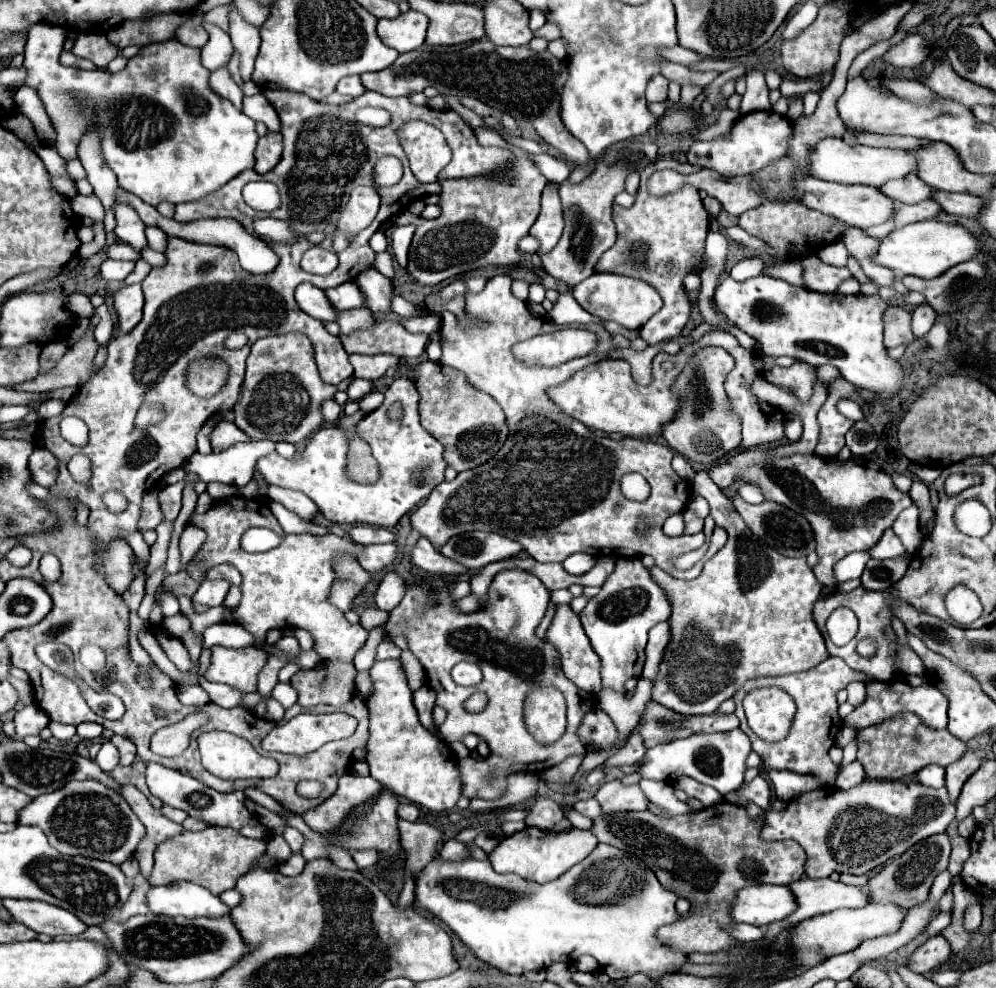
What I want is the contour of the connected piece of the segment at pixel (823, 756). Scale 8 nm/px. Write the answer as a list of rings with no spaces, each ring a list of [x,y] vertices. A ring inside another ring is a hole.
[[[828,658],[822,664],[818,664],[812,670],[806,670],[802,674],[786,674],[786,676],[770,676],[770,678],[754,678],[748,680],[746,684],[742,684],[742,688],[738,688],[738,692],[734,694],[734,702],[736,702],[736,716],[740,718],[740,730],[744,734],[748,734],[750,742],[752,742],[752,750],[756,754],[760,754],[762,762],[770,768],[784,768],[784,770],[792,770],[798,774],[812,774],[818,780],[822,780],[824,786],[834,786],[836,774],[838,774],[838,764],[834,764],[828,756],[828,750],[835,744],[837,732],[841,729],[843,723],[838,714],[837,693],[838,690],[846,688],[850,682],[864,682],[870,684],[874,682],[874,676],[866,676],[864,672],[852,672],[852,668],[840,660],[840,658]],[[760,686],[780,686],[785,692],[790,694],[798,706],[796,714],[794,714],[794,724],[786,736],[786,740],[780,740],[778,744],[766,744],[766,740],[758,738],[744,716],[744,708],[742,708],[742,698],[746,696],[746,692],[760,688]]]

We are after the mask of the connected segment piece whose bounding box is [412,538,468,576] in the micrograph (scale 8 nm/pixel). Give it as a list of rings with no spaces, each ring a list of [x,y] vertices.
[[[420,538],[418,544],[412,550],[412,564],[422,570],[422,572],[430,572],[430,574],[444,574],[444,576],[458,576],[468,572],[468,568],[462,568],[462,564],[458,564],[456,560],[450,560],[446,556],[442,556],[426,538]]]

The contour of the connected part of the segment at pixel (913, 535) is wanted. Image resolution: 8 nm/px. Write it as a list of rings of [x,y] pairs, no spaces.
[[[910,506],[906,508],[894,522],[892,530],[896,532],[896,536],[900,538],[902,546],[906,548],[908,554],[914,554],[918,552],[920,544],[922,544],[922,532],[920,532],[920,526],[918,526],[918,508],[916,506]]]

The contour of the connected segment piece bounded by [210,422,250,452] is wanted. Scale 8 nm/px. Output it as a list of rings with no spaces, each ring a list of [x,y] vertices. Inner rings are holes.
[[[220,422],[220,424],[214,428],[210,440],[212,440],[212,448],[214,448],[216,452],[222,452],[222,448],[230,448],[230,444],[246,442],[246,440],[250,440],[250,438],[248,438],[242,430],[238,430],[236,424],[232,424],[232,422]]]

